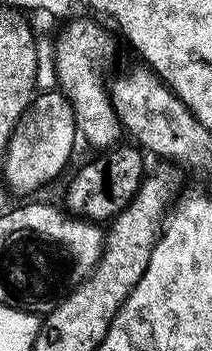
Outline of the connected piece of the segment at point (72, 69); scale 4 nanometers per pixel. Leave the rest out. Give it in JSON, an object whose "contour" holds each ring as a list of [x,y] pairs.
{"contour":[[[78,16],[67,21],[62,35],[54,42],[54,56],[58,86],[78,119],[78,133],[97,148],[110,148],[123,137],[124,131],[114,106],[110,103],[107,79],[102,79],[102,65],[114,54],[114,42],[101,26],[101,21],[90,16]]]}

